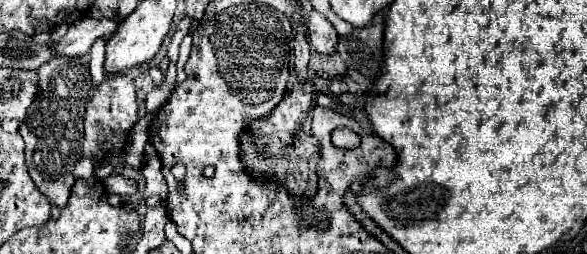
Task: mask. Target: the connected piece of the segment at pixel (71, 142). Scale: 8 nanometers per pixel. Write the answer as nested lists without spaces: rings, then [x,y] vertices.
[[[89,55],[55,57],[39,73],[39,93],[27,111],[19,133],[25,141],[25,163],[37,189],[57,207],[65,207],[75,183],[73,167],[81,159],[81,123],[91,91]]]

